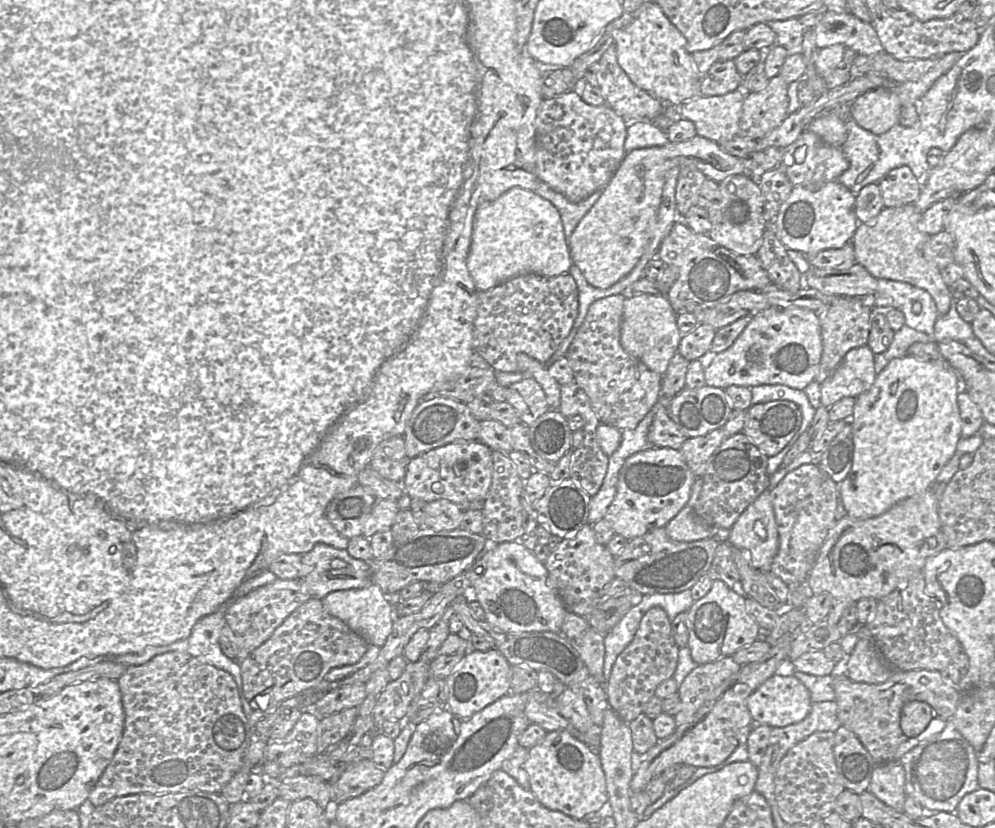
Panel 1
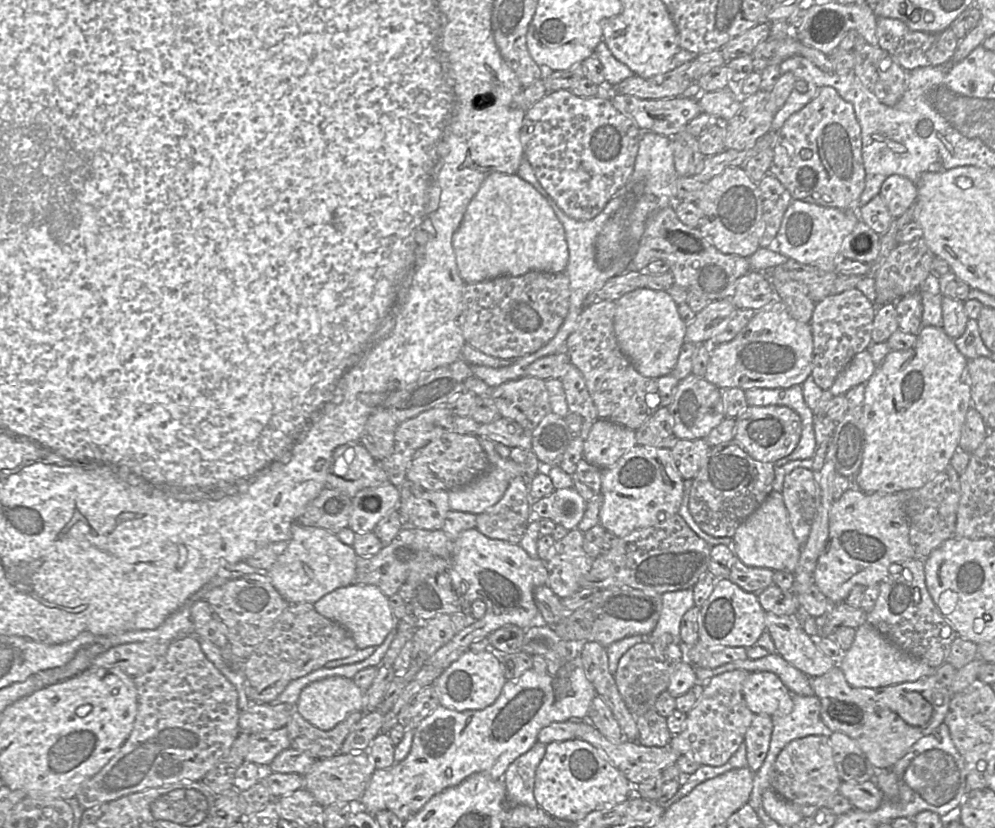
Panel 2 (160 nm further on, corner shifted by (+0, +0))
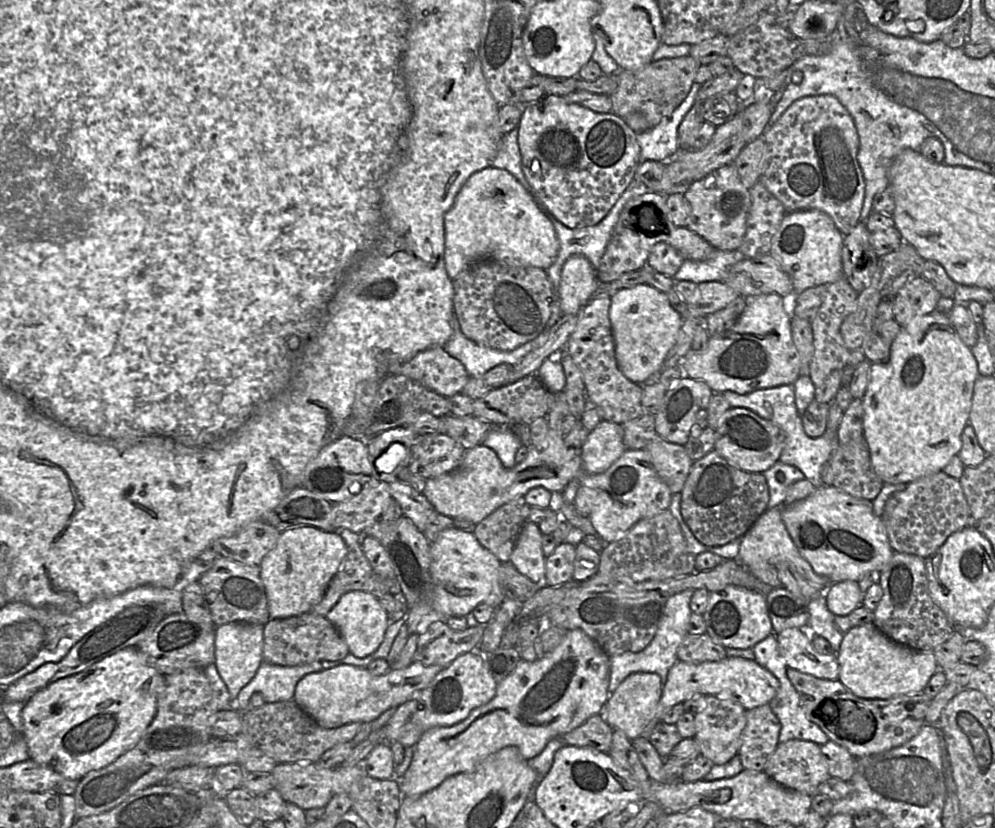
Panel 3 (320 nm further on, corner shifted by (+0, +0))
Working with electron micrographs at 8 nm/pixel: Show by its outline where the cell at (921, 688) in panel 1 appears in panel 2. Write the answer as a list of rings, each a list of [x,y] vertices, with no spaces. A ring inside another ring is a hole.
[[[838,664],[822,676],[811,677],[811,686],[814,696],[821,701],[820,716],[823,723],[832,732],[842,732],[853,739],[877,771],[891,769],[914,743],[944,723],[953,696],[948,688],[938,683],[934,673],[913,682],[878,688],[855,688],[846,681]]]

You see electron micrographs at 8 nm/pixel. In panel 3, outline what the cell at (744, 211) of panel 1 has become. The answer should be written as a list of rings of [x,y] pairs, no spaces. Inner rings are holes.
[[[734,164],[723,166],[693,182],[684,192],[689,205],[688,228],[703,237],[716,250],[734,251],[741,246],[751,209],[751,195]]]

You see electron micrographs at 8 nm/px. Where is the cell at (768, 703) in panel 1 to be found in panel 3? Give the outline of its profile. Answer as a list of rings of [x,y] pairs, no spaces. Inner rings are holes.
[[[730,656],[720,661],[702,663],[688,663],[678,660],[669,670],[663,686],[658,705],[659,720],[663,709],[683,703],[694,696],[715,696],[739,704],[745,710],[751,710],[769,704],[776,696],[778,689],[778,679],[755,660]]]

